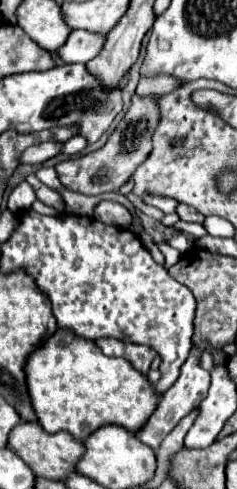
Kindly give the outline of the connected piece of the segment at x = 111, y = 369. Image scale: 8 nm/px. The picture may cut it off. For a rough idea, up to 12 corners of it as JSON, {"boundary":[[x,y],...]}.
{"boundary":[[59,328],[25,362],[45,432],[137,432],[147,376]]}

